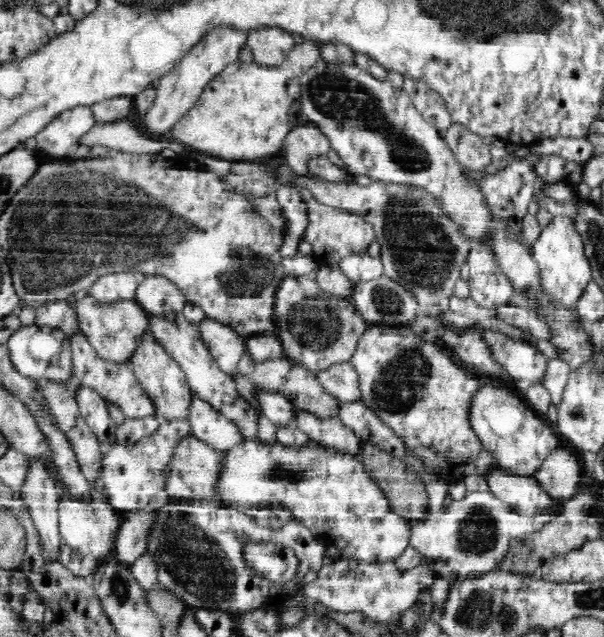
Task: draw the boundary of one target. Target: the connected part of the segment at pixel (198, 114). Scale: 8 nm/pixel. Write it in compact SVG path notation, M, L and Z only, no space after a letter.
M309 39L304 40L303 43L295 45L288 53L286 60L277 67L263 67L256 61L246 63L238 60L230 63L225 70L218 74L218 77L212 79L212 82L208 82L208 86L204 88L204 92L194 106L173 126L171 132L174 140L182 143L198 156L209 155L231 162L251 161L280 155L286 134L290 132L288 110L293 101L286 91L286 84L288 84L288 80L302 76L312 65L321 60L319 44L320 42Z

